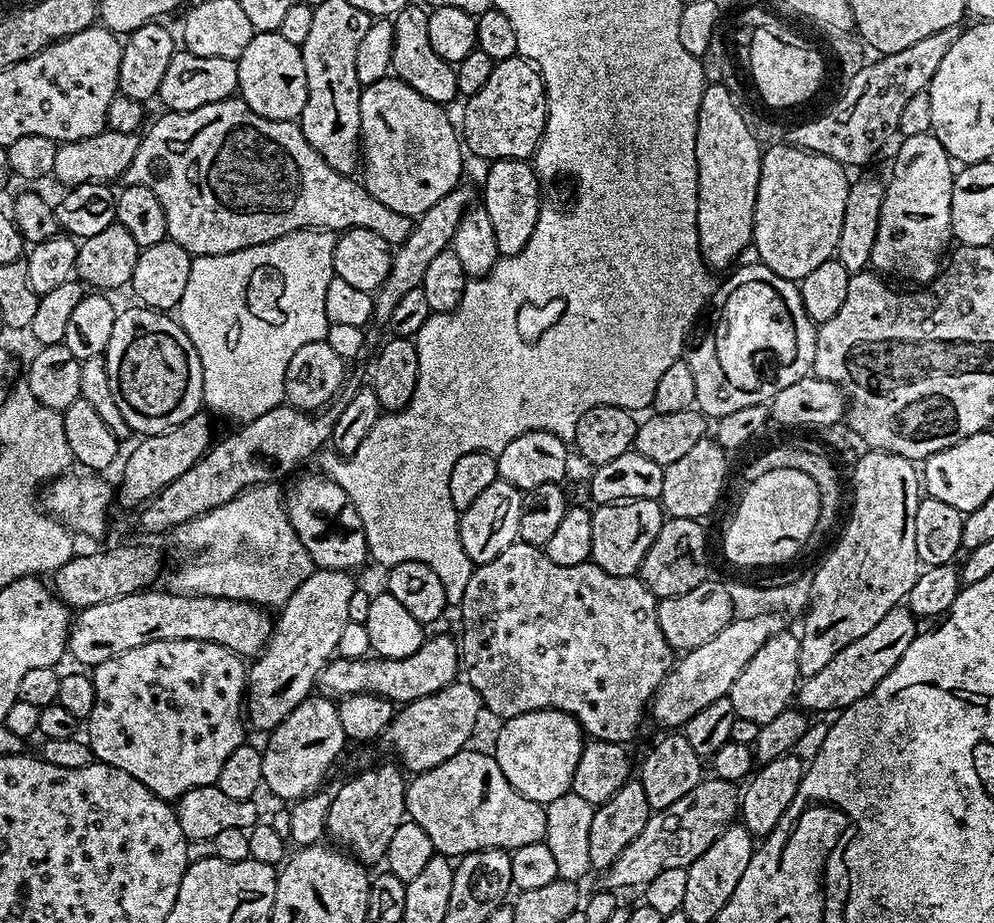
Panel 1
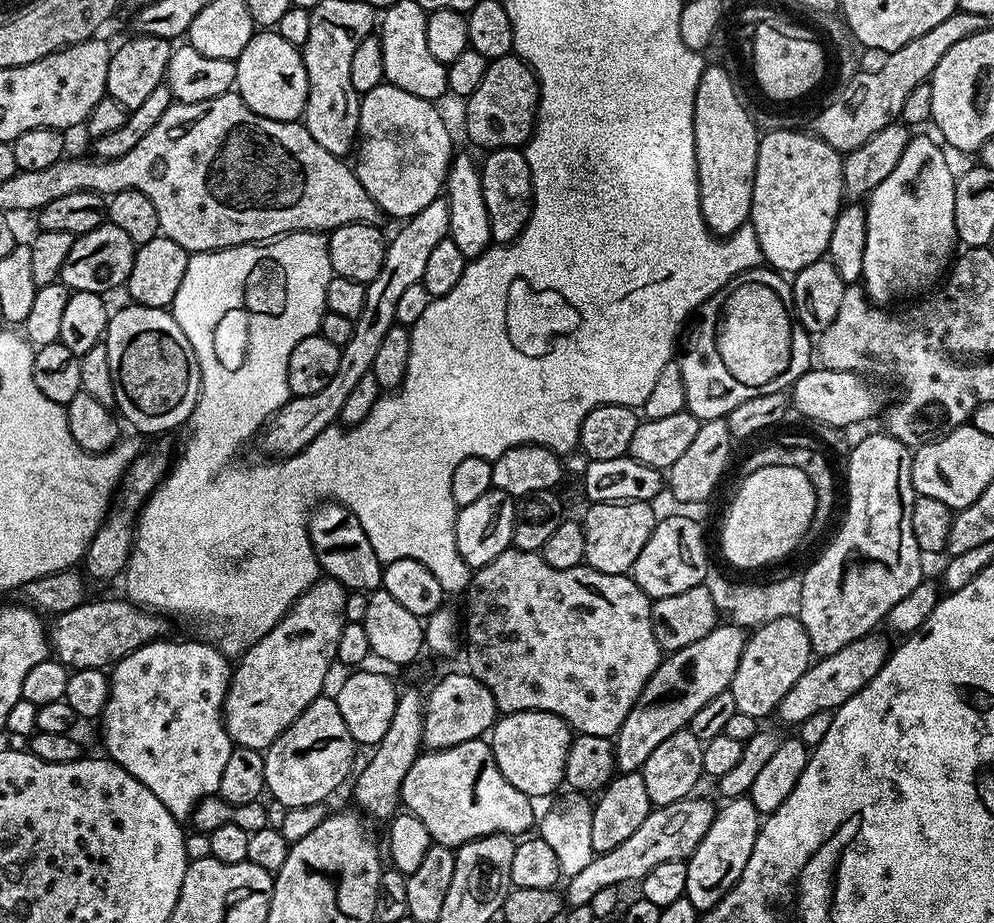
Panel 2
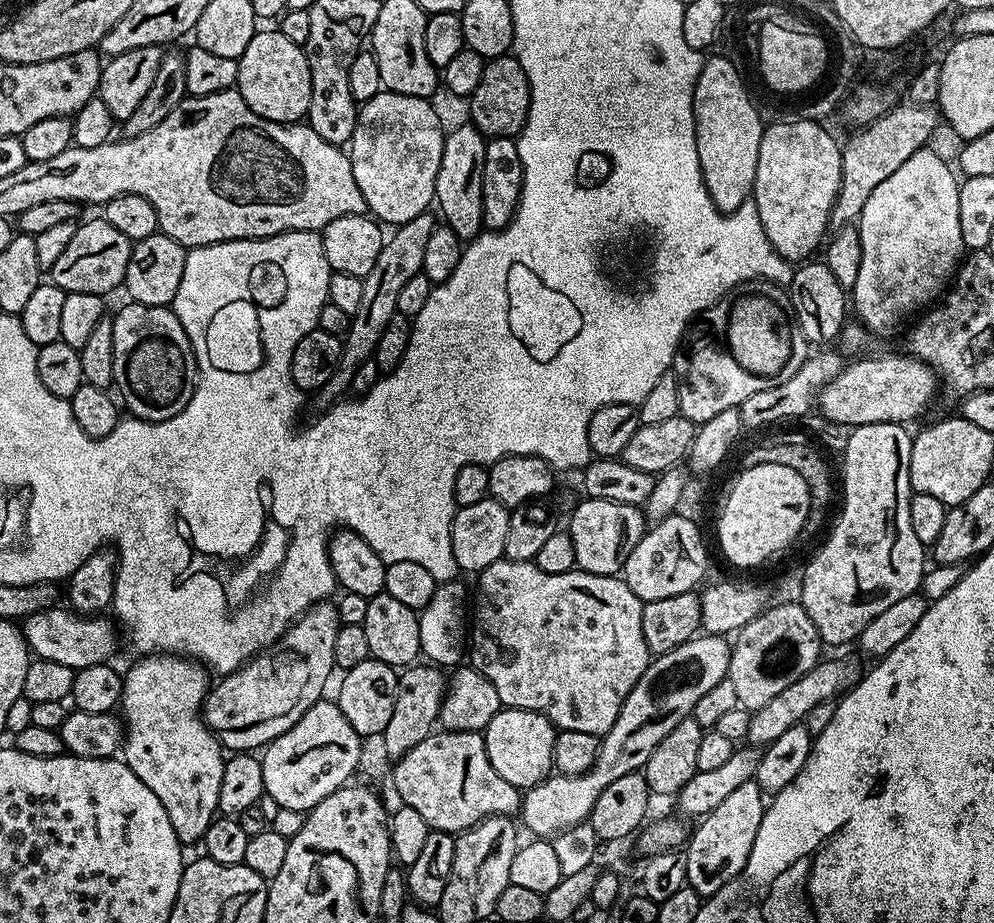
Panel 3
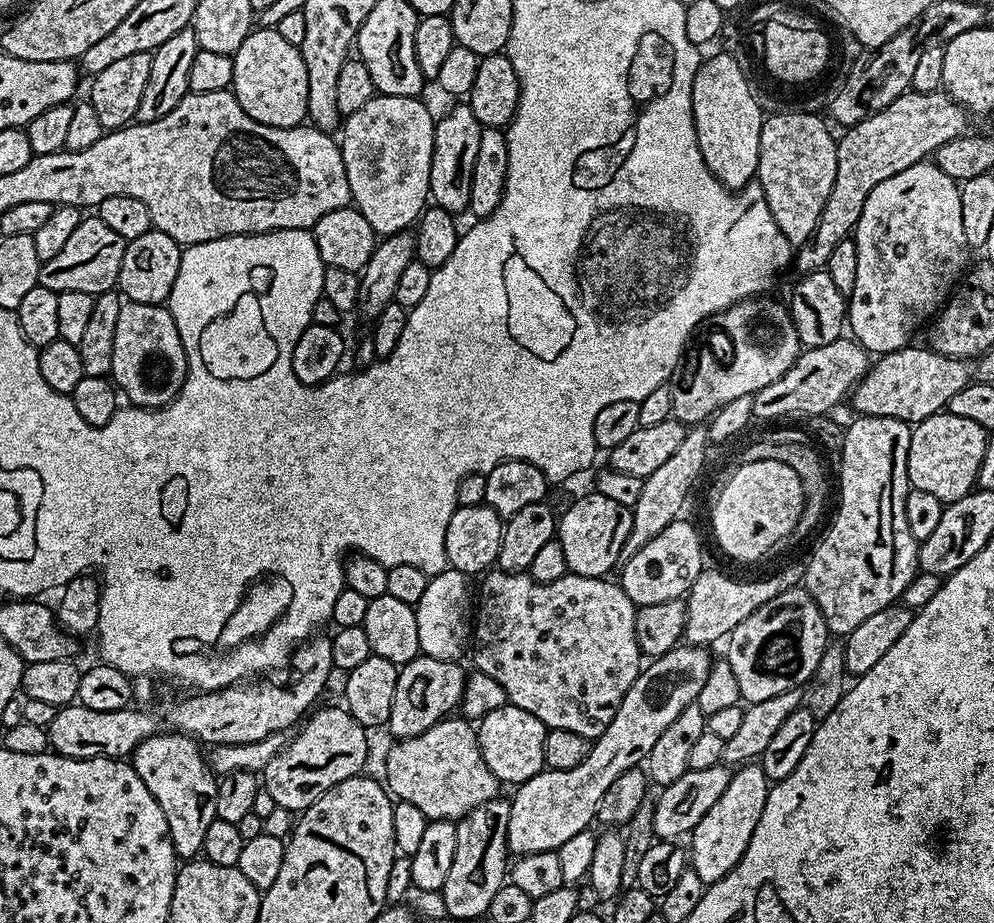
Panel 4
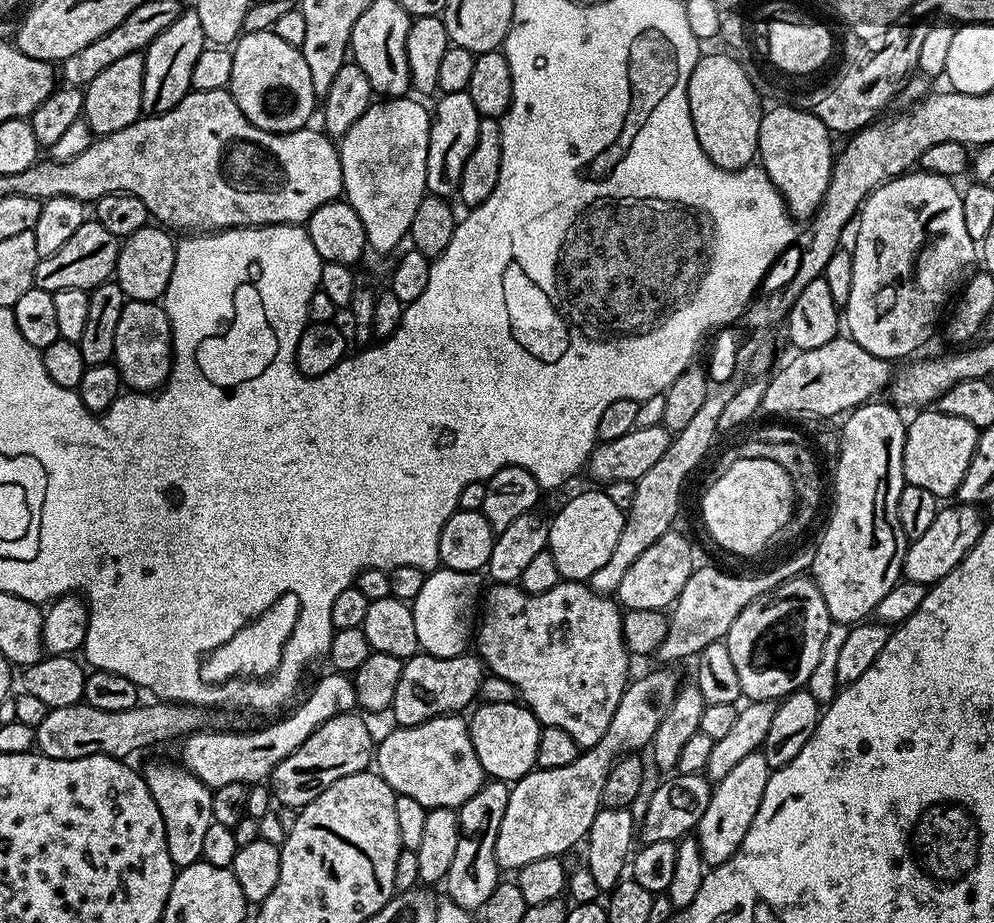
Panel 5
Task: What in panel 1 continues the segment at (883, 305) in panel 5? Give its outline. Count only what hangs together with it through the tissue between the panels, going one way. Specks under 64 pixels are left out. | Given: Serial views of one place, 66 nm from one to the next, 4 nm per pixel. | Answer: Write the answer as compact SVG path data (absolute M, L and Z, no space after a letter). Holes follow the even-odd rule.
M931 132L905 136L899 142L892 177L886 180L870 264L885 277L901 276L904 280L917 280L915 283L923 286L941 271L948 240L953 239L950 198L954 164L942 142Z

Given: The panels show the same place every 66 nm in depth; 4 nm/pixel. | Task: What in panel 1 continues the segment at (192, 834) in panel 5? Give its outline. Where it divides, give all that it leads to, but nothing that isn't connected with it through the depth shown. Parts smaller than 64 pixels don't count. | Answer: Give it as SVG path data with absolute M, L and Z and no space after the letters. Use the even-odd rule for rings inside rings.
M205 640L146 642L138 650L126 650L126 654L95 665L90 675L94 706L86 721L86 743L92 747L93 757L101 764L126 770L161 800L176 802L191 788L215 785L224 759L245 743L242 709L248 668L242 657L226 646Z

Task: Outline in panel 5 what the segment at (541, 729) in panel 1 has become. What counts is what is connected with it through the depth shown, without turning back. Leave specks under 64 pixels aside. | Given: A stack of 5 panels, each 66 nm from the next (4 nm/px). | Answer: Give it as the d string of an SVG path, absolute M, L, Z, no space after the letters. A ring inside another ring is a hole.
M520 702L481 703L479 707L471 709L472 716L468 720L470 742L474 746L474 754L478 754L478 762L482 762L485 773L493 780L515 782L522 779L536 768L538 738L542 727L540 721Z

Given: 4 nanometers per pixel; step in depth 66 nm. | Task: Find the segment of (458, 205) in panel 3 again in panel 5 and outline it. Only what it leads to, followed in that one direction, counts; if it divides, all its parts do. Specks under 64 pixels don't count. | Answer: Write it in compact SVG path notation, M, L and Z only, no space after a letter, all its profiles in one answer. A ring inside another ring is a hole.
M468 91L445 92L439 98L436 109L433 107L430 112L432 125L426 150L426 186L433 196L452 198L460 191L462 169L466 166L466 158L470 158L470 150L474 150L474 142L478 142L482 117Z

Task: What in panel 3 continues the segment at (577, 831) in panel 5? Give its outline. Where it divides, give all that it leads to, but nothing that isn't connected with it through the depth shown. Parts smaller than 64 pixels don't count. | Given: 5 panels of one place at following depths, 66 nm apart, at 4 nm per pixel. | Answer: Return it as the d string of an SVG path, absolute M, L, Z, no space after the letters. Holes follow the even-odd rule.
M697 634L691 640L682 642L682 646L655 657L642 678L638 678L634 690L630 690L626 702L622 702L622 710L614 726L610 726L610 730L604 733L596 761L590 766L590 770L581 776L549 775L541 784L536 784L523 793L522 817L524 816L525 826L532 831L531 835L536 838L555 838L568 828L587 821L594 810L594 802L598 802L598 794L602 794L602 790L606 790L610 782L622 778L622 774L641 771L650 754L654 754L658 742L662 742L662 738L666 738L666 734L670 734L670 730L674 730L678 722L691 717L694 706L698 706L698 698L702 698L702 694L707 694L711 688L718 686L718 682L726 679L731 657L732 649L725 637L707 634Z

